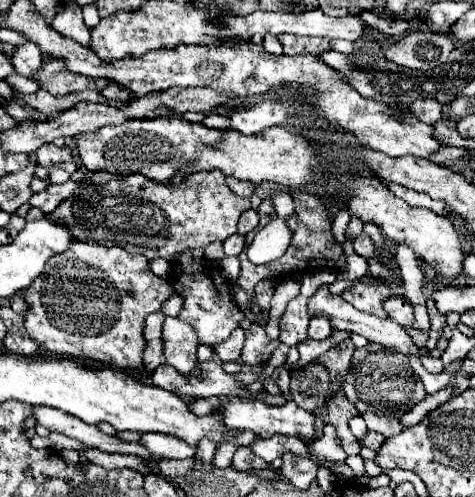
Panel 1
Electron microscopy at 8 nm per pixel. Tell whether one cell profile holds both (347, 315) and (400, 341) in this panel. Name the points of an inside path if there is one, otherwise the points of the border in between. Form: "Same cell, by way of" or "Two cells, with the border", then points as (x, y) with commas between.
Same cell, by way of (382, 329)

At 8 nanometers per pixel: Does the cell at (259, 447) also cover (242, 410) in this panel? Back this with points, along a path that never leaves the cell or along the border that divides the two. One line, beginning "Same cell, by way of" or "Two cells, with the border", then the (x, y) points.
Two cells, with the border (257, 438), (267, 439), (273, 437), (274, 435), (285, 435), (298, 437), (298, 439), (303, 440)

